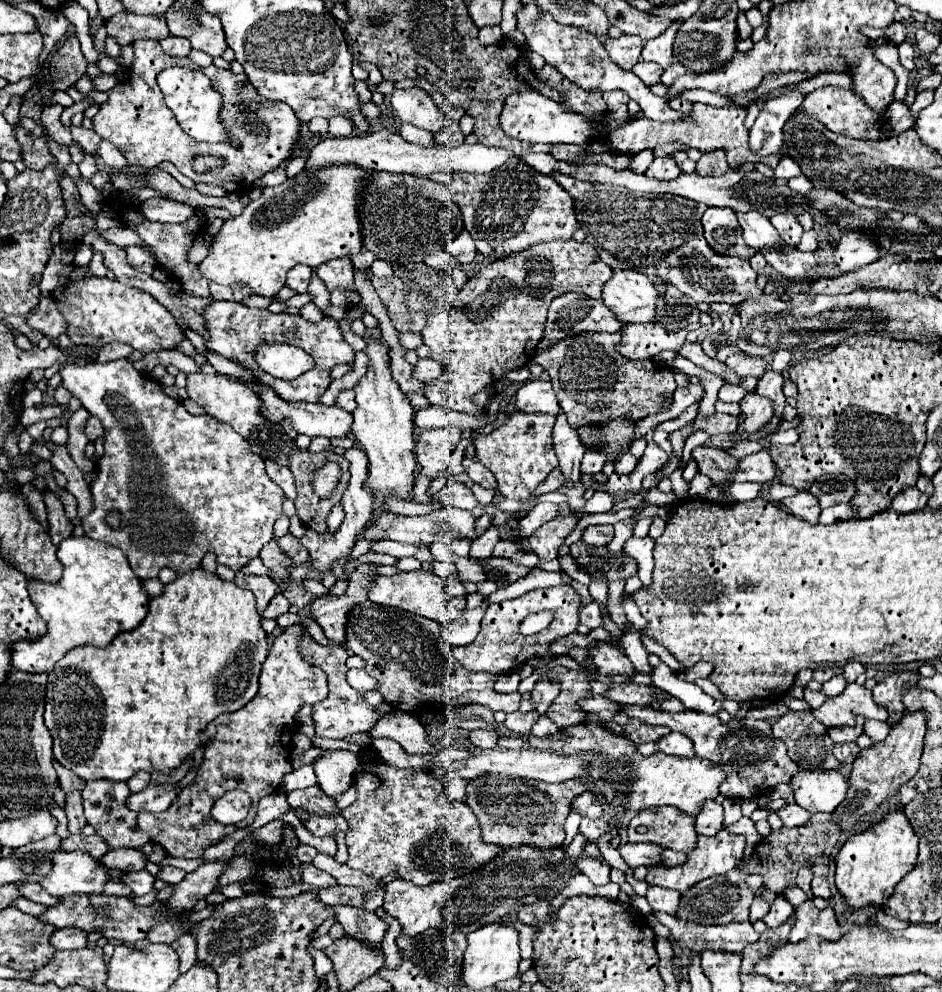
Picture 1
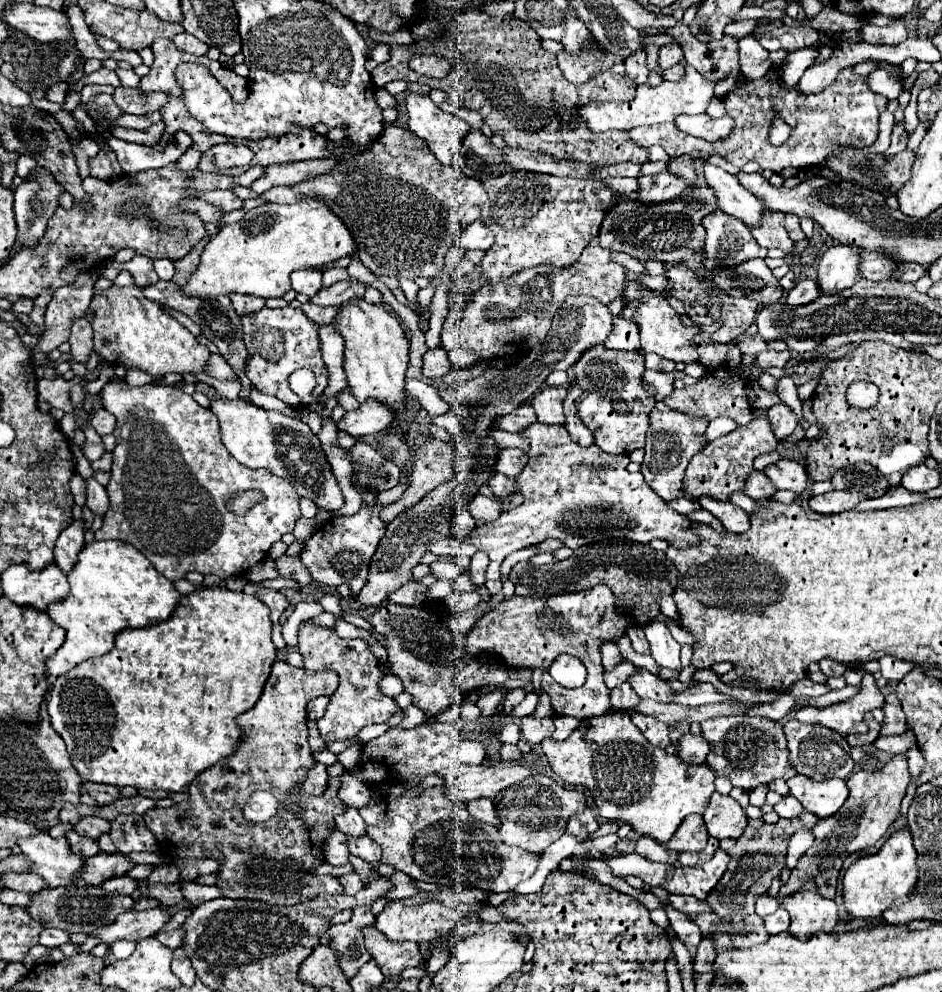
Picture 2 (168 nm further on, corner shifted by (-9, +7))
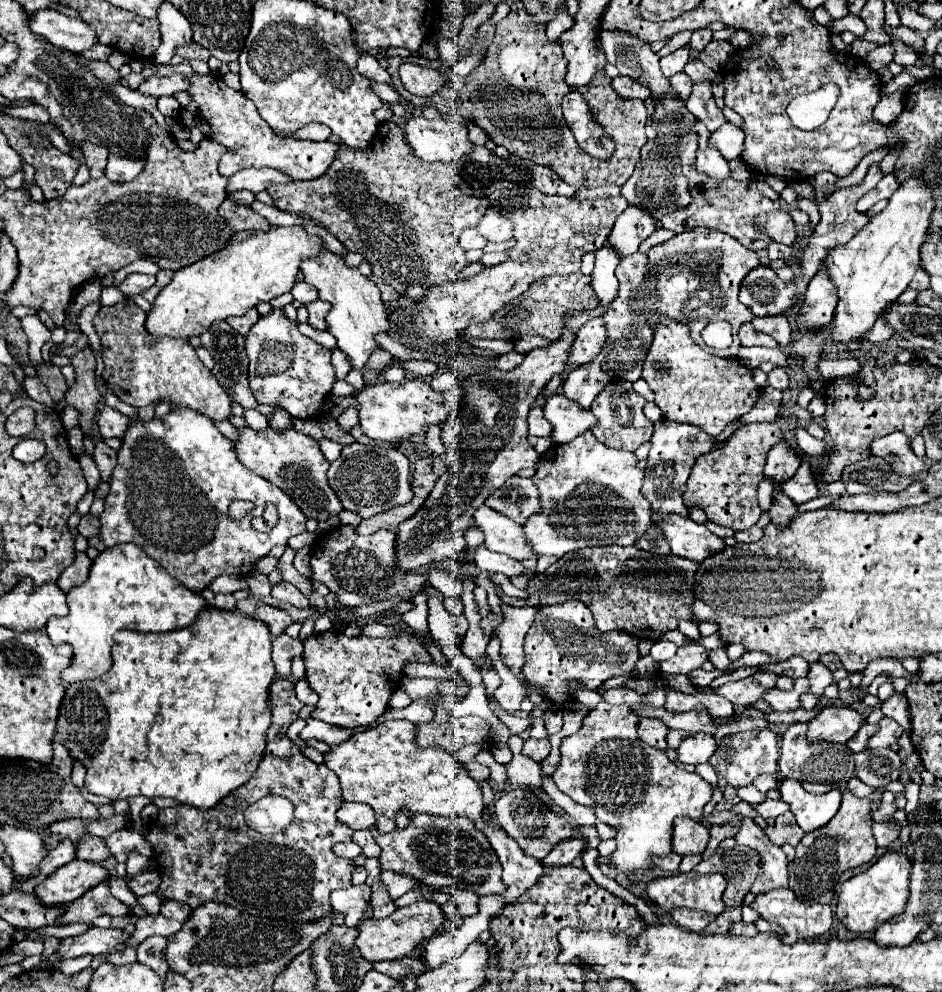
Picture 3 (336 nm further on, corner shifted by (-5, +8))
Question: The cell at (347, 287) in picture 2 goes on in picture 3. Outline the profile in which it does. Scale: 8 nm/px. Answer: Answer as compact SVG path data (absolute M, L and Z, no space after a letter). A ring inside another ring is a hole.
M315 300L313 304L309 304L309 326L313 326L315 330L327 330L327 322L325 316L329 312L329 304Z

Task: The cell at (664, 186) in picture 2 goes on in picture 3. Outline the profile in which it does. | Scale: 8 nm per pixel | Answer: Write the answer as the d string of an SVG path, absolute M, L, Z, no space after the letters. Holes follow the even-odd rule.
M627 208L619 218L609 234L609 246L621 256L635 254L645 238L649 238L655 230L655 220L649 212L641 212L639 208Z

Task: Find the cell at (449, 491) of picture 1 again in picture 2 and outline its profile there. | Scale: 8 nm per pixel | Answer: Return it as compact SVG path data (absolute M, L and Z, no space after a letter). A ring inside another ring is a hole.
M475 495L473 501L469 503L469 513L475 519L485 519L485 521L495 521L501 513L501 505L485 495Z

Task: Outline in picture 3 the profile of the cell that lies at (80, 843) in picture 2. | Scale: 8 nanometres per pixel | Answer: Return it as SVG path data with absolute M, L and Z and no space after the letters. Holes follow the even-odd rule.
M63 840L63 842L57 844L57 848L53 848L53 850L49 852L49 856L45 856L45 858L41 860L41 866L39 866L41 872L39 872L39 874L41 874L41 876L49 876L53 870L61 868L63 864L71 862L73 858L75 858L75 848L73 848L71 840Z

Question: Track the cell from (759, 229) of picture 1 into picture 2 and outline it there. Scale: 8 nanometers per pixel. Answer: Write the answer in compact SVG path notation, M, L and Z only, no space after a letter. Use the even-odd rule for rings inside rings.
M715 165L703 167L705 179L711 189L715 189L715 195L719 199L719 209L745 221L749 227L759 227L763 219L763 205L753 197L753 193L745 191L745 187L739 185L737 177L723 171Z

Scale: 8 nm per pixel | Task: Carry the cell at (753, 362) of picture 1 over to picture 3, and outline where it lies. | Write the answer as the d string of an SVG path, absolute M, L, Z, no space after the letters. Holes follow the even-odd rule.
M745 322L739 328L739 338L741 338L741 346L765 346L765 348L775 346L775 340L763 332L757 332L751 322Z

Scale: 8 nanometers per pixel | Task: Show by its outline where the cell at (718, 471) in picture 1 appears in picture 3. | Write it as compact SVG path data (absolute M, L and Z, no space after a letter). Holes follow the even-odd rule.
M783 492L781 496L777 496L777 504L771 506L769 510L769 516L775 524L781 524L781 526L787 526L795 516L797 516L797 504L793 500L789 500Z

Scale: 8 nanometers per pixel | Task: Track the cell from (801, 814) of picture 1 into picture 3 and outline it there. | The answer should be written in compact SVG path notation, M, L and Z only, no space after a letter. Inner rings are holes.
M765 800L765 802L757 804L755 810L757 810L759 816L763 816L763 818L767 820L767 818L777 818L779 814L787 812L789 806L787 806L783 800Z

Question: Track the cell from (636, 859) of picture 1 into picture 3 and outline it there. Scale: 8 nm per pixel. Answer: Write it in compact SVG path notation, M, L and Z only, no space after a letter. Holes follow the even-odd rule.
M671 852L671 854L663 856L663 858L653 856L653 864L659 866L661 870L665 870L665 872L677 872L681 860L683 860L683 856L679 856L679 854L675 854L675 852Z

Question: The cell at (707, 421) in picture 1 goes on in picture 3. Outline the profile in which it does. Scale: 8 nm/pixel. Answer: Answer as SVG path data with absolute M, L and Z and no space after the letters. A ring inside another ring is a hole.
M661 318L661 324L657 324L641 378L655 392L655 404L661 408L663 418L693 424L711 436L719 436L729 422L747 414L761 394L749 368L735 358L725 360L703 352L691 340L689 328L669 318Z

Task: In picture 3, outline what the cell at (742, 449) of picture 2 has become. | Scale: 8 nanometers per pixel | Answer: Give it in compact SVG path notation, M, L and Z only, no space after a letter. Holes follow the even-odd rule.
M747 424L739 428L723 450L701 454L687 480L685 504L697 502L711 522L737 530L747 530L757 524L761 510L757 504L757 488L763 480L763 466L773 444L781 440L781 428L773 424Z

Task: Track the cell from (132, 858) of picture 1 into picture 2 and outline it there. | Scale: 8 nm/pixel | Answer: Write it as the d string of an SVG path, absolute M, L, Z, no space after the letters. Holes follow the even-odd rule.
M97 853L93 857L87 859L85 863L85 873L81 873L81 879L87 885L101 885L103 881L111 879L111 877L119 877L125 875L127 871L133 869L133 861L129 859L129 855L123 853Z

